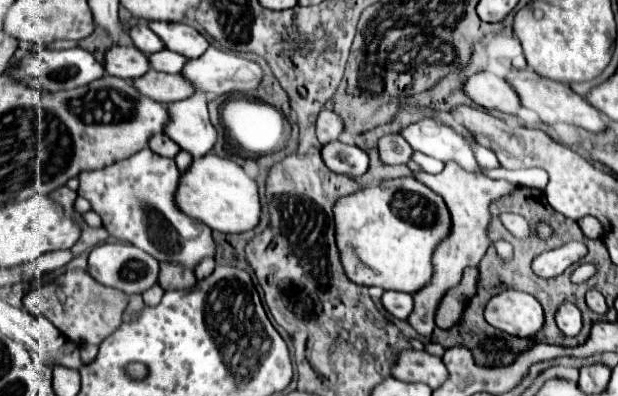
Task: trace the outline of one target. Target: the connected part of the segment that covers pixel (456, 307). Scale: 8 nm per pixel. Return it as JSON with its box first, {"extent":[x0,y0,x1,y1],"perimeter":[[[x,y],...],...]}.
{"extent":[436,269,478,329],"perimeter":[[[466,269],[460,285],[444,295],[444,301],[440,301],[440,309],[436,311],[436,325],[440,329],[452,329],[462,321],[466,305],[476,295],[478,277],[478,269]]]}

